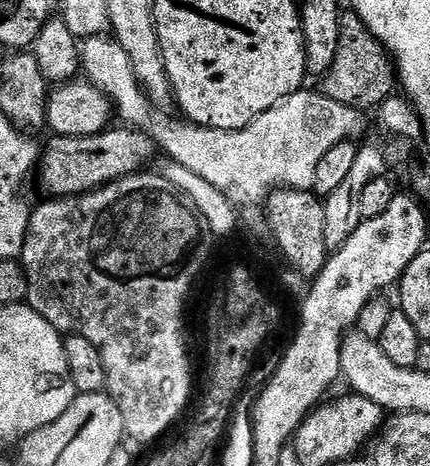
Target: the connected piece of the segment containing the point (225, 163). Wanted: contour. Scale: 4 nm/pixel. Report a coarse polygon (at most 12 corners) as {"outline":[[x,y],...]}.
{"outline":[[117,39],[80,47],[85,78],[171,164],[235,201],[310,191],[367,116],[303,89],[244,129],[151,103]]}

